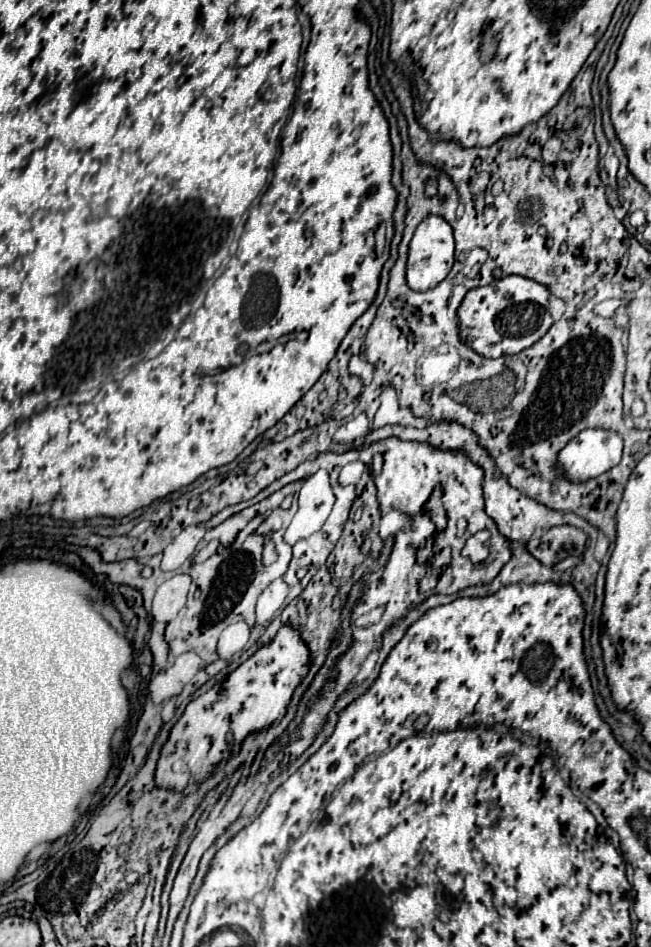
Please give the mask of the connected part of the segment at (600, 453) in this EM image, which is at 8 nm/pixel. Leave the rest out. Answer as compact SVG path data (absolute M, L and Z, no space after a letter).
M585 429L583 433L579 433L579 437L569 441L567 447L559 453L559 467L565 469L565 475L571 481L587 481L615 467L621 461L621 453L623 453L623 437L619 433L607 429Z

